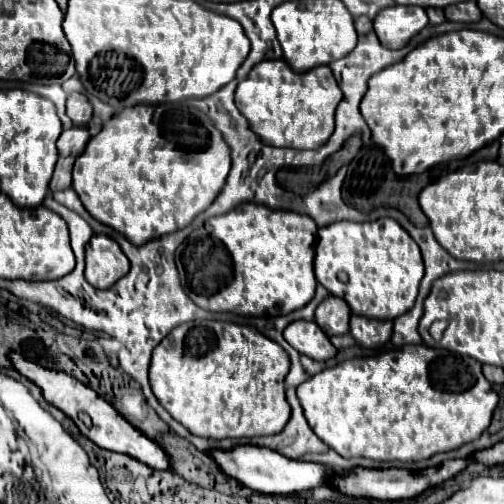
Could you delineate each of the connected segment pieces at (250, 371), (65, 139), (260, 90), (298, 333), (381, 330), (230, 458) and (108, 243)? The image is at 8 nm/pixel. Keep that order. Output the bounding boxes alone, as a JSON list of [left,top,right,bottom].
[[150,321,290,439],[58,127,90,157],[234,59,342,149],[284,321,336,361],[350,315,392,349],[206,445,332,493],[86,235,130,289]]

